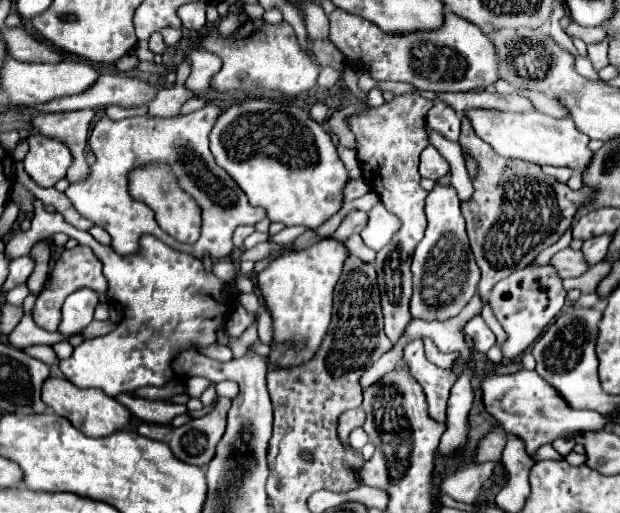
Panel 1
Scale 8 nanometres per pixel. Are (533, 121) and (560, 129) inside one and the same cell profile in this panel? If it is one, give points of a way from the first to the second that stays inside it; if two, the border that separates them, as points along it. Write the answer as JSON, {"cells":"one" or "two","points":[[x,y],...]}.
{"cells":"one","points":[[547,122]]}

